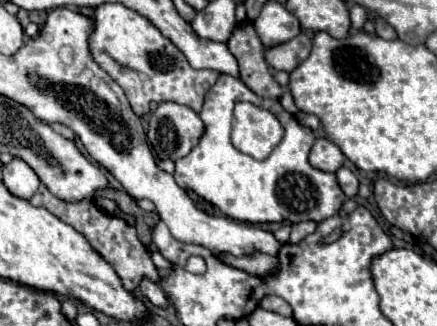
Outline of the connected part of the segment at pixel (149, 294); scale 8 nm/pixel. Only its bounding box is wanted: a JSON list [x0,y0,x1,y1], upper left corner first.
[140,278,170,308]

